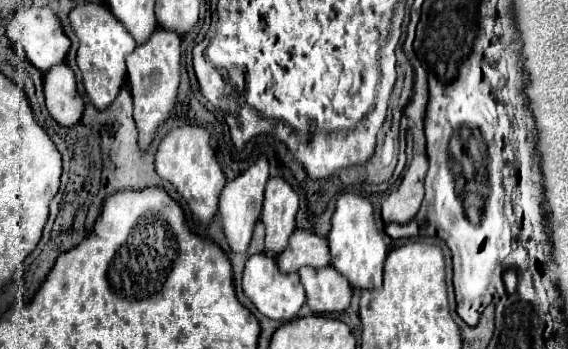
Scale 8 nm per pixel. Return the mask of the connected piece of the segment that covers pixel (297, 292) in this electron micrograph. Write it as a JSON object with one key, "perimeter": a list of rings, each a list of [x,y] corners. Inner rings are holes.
{"perimeter":[[[254,254],[248,258],[246,268],[244,268],[244,276],[242,276],[242,290],[264,316],[278,320],[278,322],[294,320],[298,316],[300,306],[306,302],[306,294],[304,294],[300,280],[298,280],[298,274],[296,272],[282,274],[276,266],[276,260],[266,254]]]}

